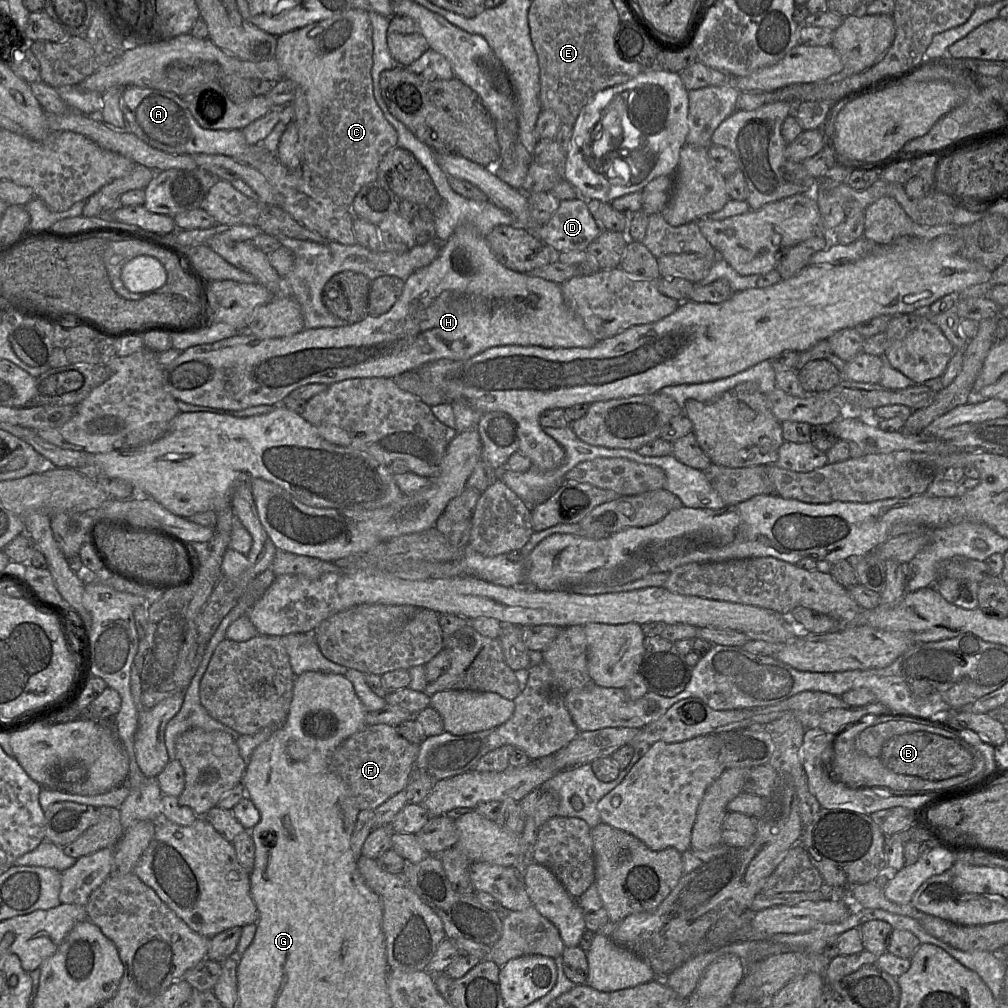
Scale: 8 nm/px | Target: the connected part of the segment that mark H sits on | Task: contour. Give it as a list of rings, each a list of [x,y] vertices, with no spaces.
[[[462,224],[442,245],[438,257],[430,265],[414,272],[405,280],[402,295],[388,312],[379,316],[368,314],[360,322],[349,326],[304,329],[290,337],[262,339],[254,335],[240,335],[212,344],[188,348],[181,352],[171,364],[164,367],[164,387],[177,401],[221,410],[240,411],[259,405],[280,405],[292,391],[309,384],[320,383],[329,386],[352,378],[394,378],[399,374],[416,370],[425,364],[440,359],[467,360],[495,346],[519,345],[544,348],[588,348],[595,345],[598,341],[599,340],[586,329],[581,317],[574,313],[566,304],[562,295],[561,284],[530,276],[529,274],[522,274],[505,267],[497,260],[491,251],[486,238],[481,236],[471,225]]]

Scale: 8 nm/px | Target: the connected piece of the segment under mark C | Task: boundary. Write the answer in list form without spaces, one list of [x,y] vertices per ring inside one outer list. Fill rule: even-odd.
[[[346,10],[284,33],[277,38],[274,58],[283,78],[296,84],[296,95],[292,101],[294,122],[312,184],[337,204],[351,209],[361,188],[378,179],[378,167],[382,158],[398,144],[398,134],[384,117],[373,94],[373,41],[369,12]]]

